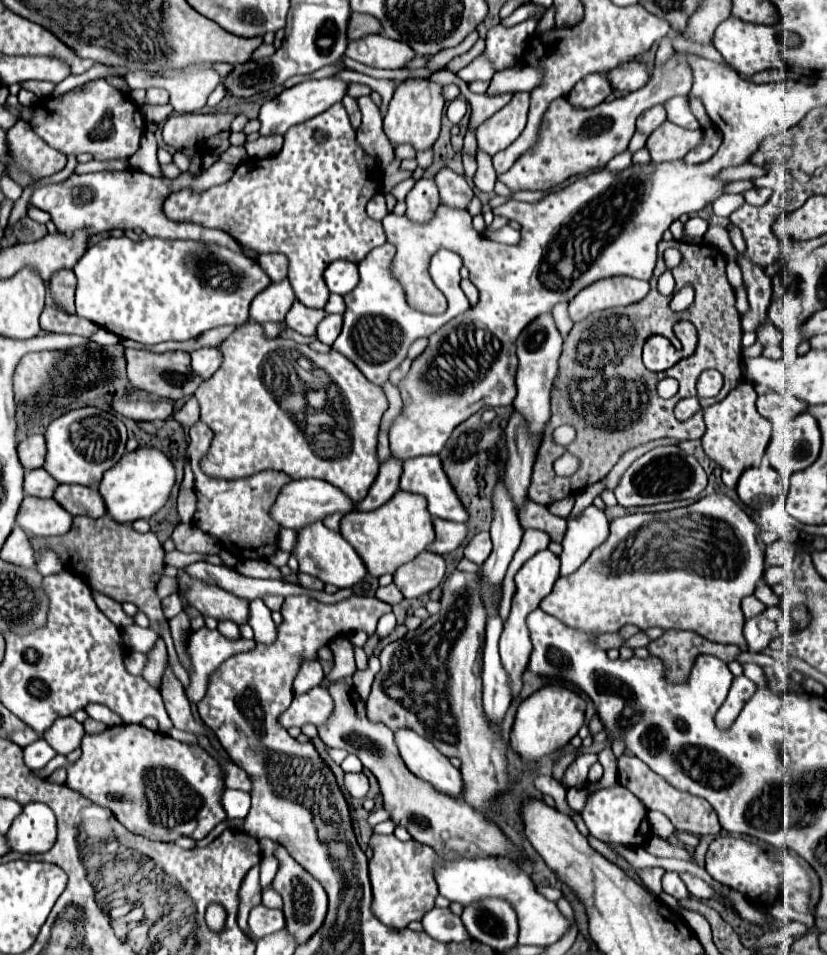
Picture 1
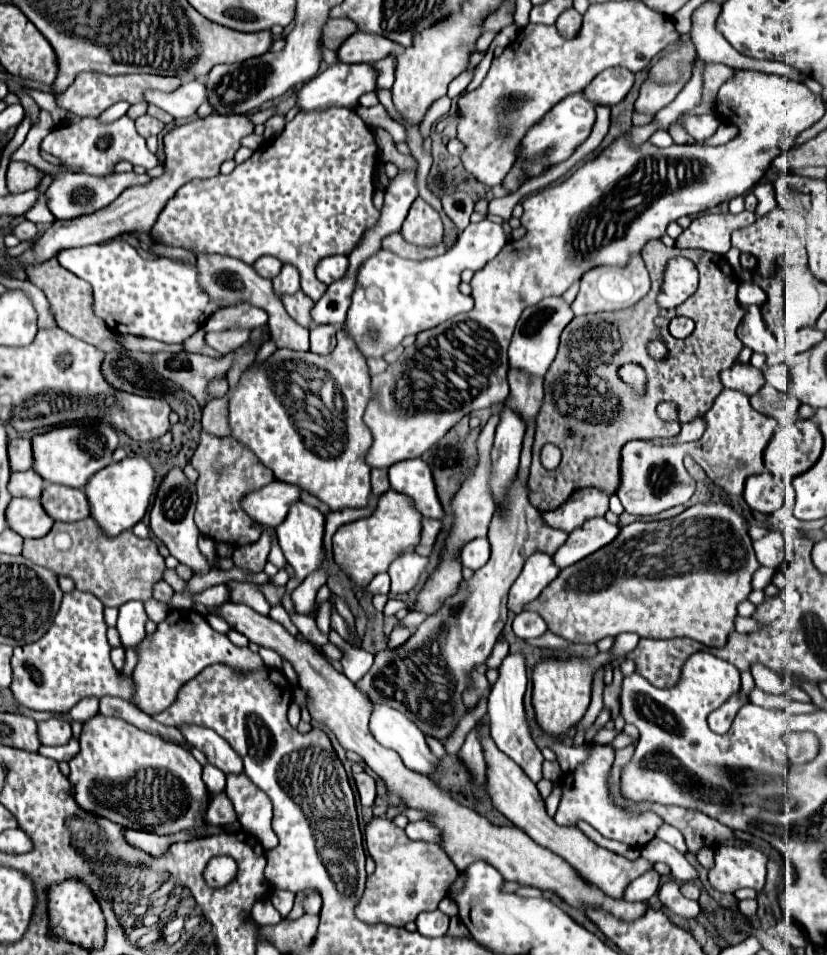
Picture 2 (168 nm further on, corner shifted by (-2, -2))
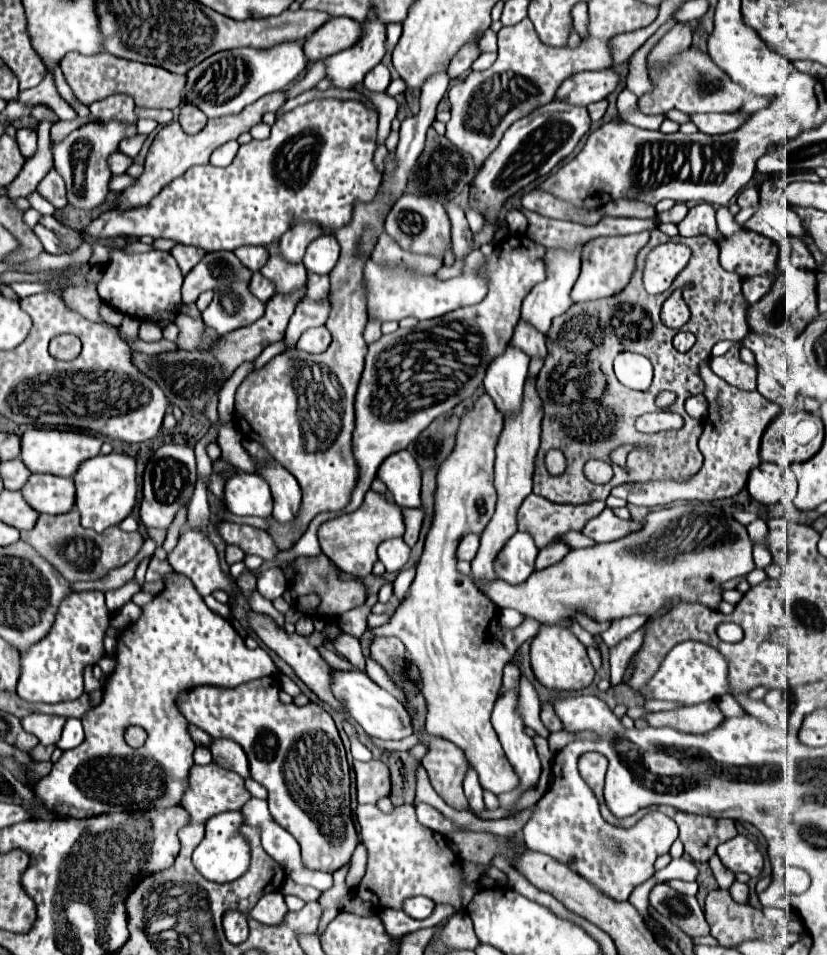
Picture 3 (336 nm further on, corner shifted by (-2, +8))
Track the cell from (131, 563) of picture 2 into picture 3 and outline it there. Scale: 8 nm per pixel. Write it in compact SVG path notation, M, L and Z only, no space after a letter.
M71 510L67 514L51 516L51 514L41 514L33 530L23 530L21 540L31 544L45 560L49 560L65 580L77 582L77 580L101 580L105 578L111 570L131 562L141 546L143 546L143 536L139 532L125 532L119 526L109 528L109 532L97 534L93 530L87 530L79 522L79 512Z

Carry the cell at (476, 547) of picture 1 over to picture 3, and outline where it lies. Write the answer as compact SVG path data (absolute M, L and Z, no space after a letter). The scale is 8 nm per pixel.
M467 534L457 548L457 556L459 556L459 560L471 562L475 558L477 550L479 550L479 534Z

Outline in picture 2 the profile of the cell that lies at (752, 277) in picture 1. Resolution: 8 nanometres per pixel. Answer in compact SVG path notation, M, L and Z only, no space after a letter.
M745 306L747 308L747 316L743 318L743 322L737 328L737 336L739 340L751 348L753 352L759 354L775 354L777 352L777 340L775 336L767 330L767 326L763 324L761 318L761 308L759 306Z

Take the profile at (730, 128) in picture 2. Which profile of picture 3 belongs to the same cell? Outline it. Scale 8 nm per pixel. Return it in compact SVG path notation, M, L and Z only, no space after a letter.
M755 97L749 100L739 112L747 112L747 114L751 114L751 112L755 112L755 110L760 110L765 106L769 105L769 97Z

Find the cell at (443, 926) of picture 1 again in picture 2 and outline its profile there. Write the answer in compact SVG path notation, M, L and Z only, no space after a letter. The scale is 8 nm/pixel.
M441 910L421 912L417 916L415 924L423 936L445 936L445 932L449 928L449 916L445 916Z

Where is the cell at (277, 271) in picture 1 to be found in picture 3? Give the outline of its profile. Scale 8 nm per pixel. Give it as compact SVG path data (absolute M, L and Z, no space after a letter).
M261 246L237 248L237 250L235 250L235 256L241 258L243 264L245 264L249 270L253 270L253 272L261 270L261 268L267 264L267 260L269 260L269 252L267 252L265 248L261 248Z

